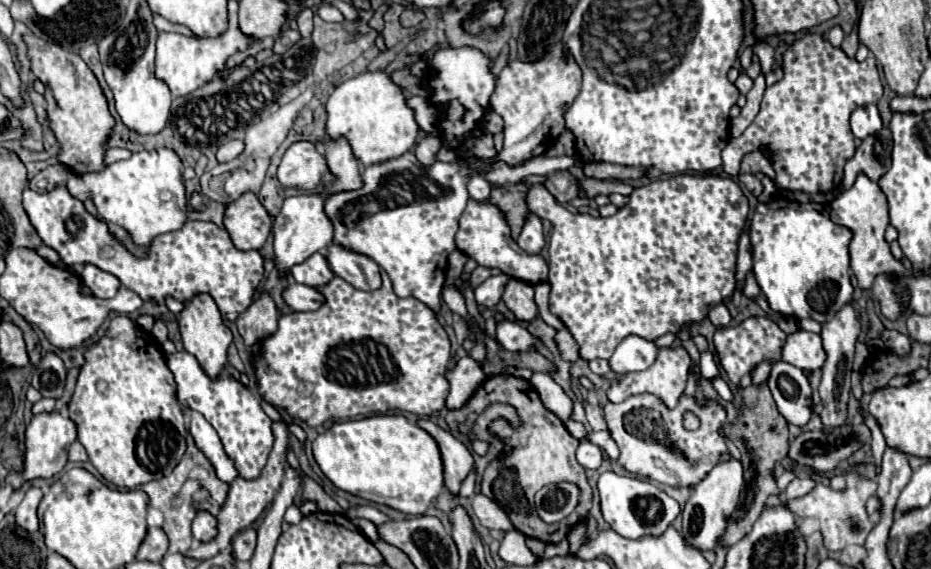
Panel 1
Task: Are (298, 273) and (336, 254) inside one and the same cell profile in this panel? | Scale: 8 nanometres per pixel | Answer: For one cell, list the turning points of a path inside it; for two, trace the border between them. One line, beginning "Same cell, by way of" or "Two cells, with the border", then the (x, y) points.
Two cells, with the border (324, 252), (325, 258), (329, 263), (329, 268), (331, 268), (335, 276)

